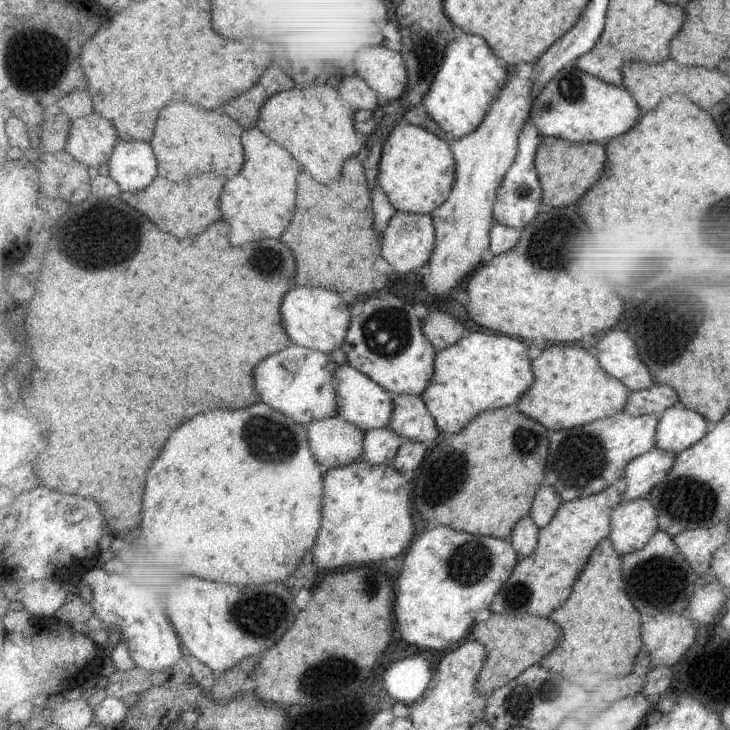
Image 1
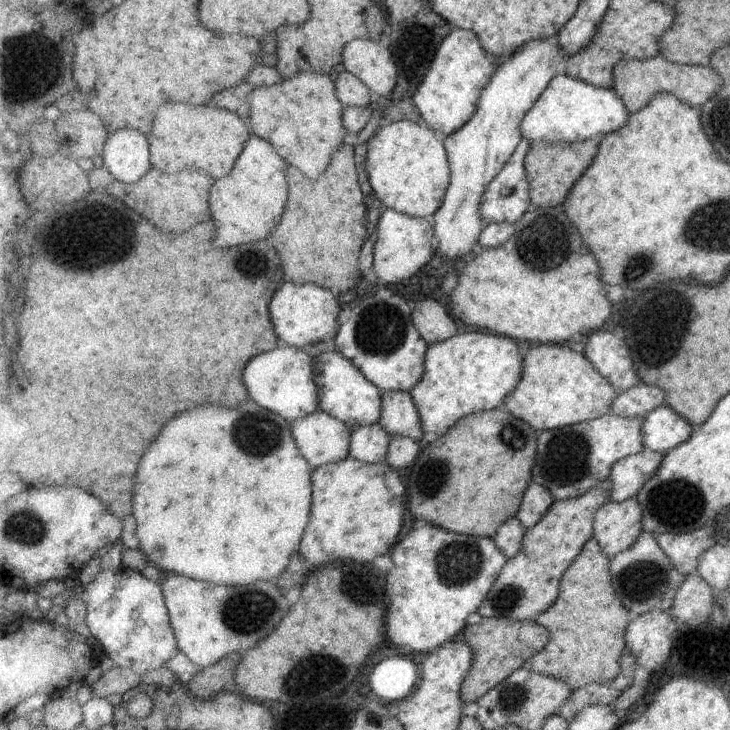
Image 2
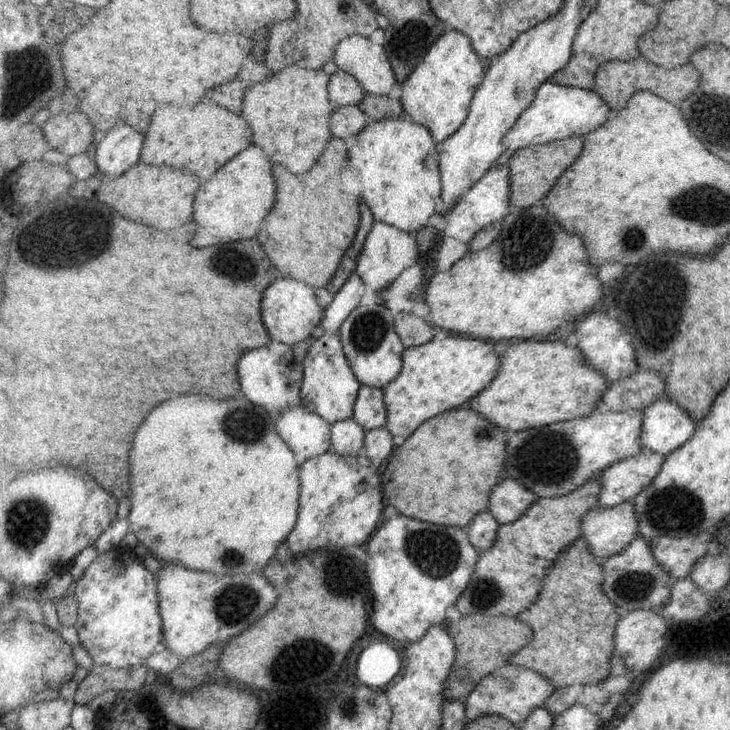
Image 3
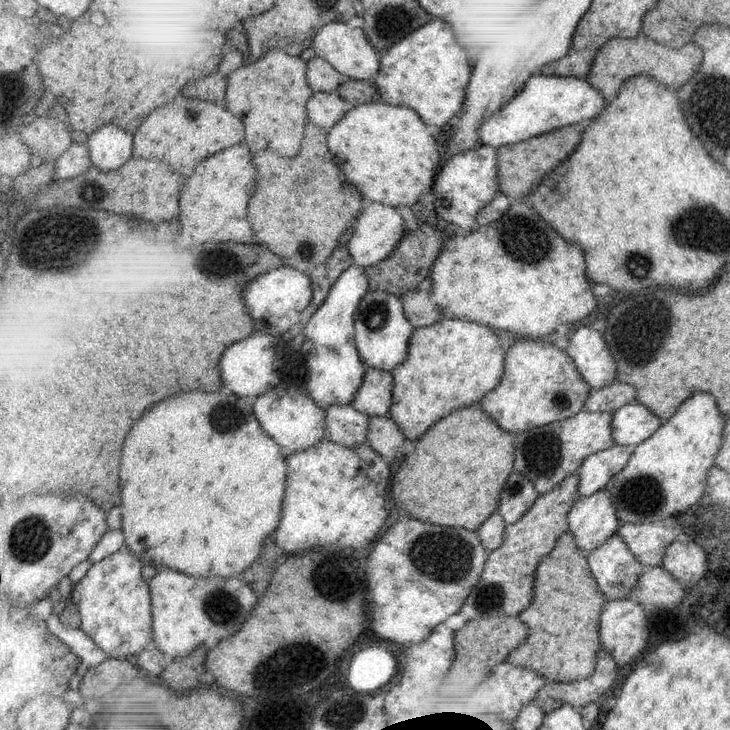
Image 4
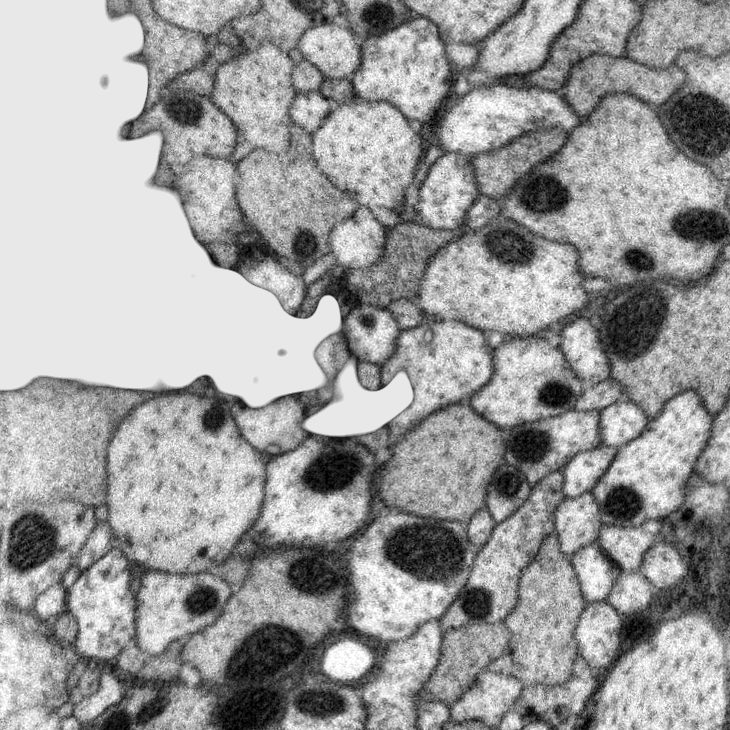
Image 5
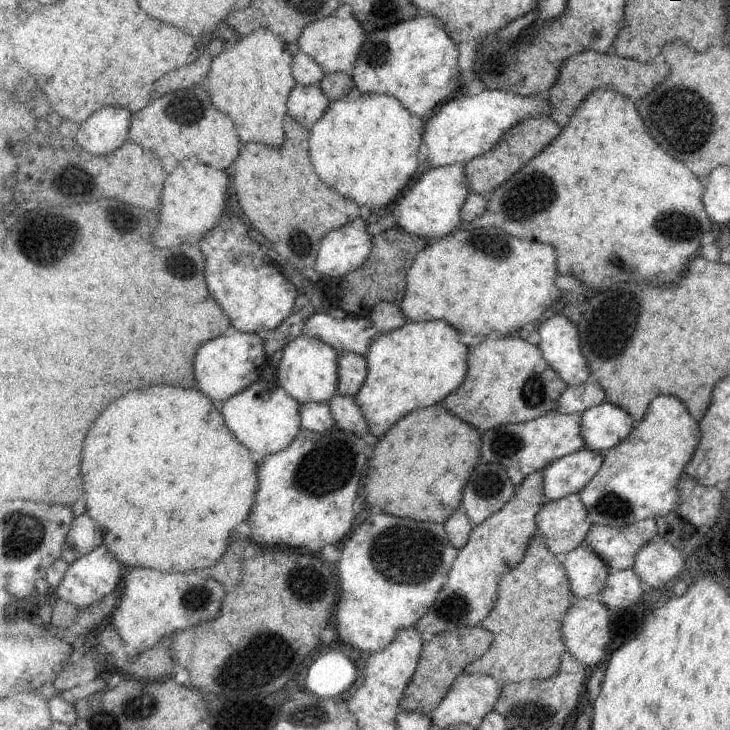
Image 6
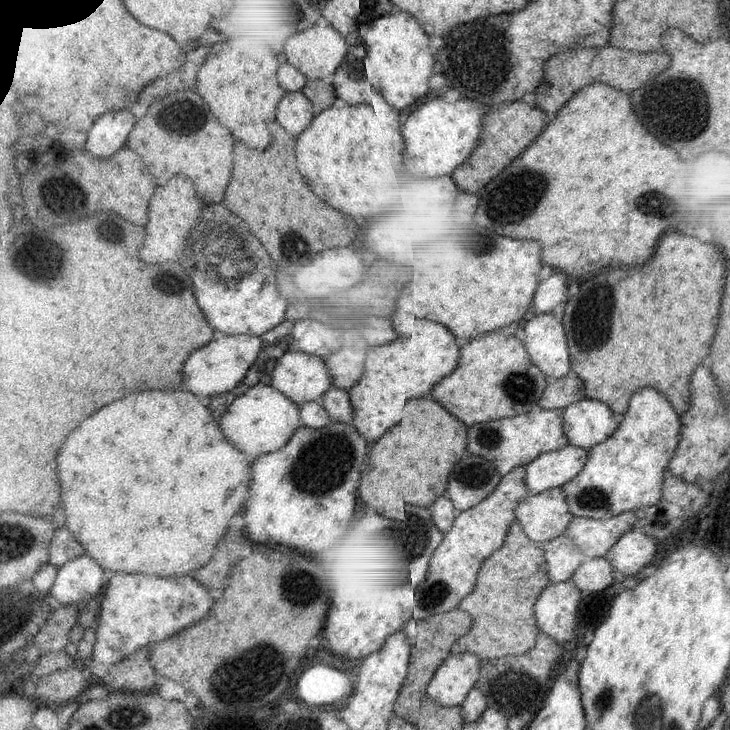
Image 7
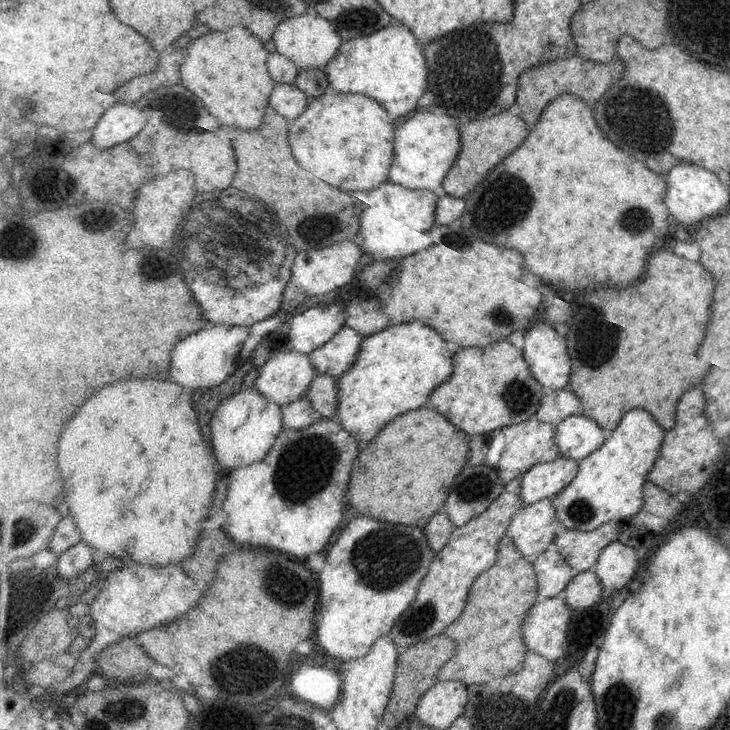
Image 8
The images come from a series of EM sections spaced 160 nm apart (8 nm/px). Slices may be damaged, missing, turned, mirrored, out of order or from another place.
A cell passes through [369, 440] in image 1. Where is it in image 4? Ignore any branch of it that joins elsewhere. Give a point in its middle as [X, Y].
[347, 426]

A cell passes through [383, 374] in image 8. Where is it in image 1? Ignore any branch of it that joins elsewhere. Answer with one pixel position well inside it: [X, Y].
[484, 372]

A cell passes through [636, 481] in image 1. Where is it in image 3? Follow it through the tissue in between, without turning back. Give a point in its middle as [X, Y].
[628, 479]

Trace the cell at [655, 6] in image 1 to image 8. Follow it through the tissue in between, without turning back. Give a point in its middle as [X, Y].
[477, 73]

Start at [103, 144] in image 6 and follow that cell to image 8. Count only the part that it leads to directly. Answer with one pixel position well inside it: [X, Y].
[122, 123]

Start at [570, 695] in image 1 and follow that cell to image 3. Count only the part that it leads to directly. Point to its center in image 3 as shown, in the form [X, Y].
[514, 691]

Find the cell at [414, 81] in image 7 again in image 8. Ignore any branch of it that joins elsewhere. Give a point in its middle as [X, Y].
[392, 68]

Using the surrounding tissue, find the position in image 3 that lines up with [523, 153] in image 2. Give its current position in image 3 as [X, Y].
[519, 156]

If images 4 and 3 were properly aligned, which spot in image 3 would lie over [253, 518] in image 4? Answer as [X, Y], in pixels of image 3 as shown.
[260, 517]

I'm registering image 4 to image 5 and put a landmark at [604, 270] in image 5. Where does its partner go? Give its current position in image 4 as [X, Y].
[597, 273]

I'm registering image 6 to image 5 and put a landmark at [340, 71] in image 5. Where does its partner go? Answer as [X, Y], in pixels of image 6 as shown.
[352, 70]

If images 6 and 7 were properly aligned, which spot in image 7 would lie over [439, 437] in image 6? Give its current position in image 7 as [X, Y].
[440, 430]

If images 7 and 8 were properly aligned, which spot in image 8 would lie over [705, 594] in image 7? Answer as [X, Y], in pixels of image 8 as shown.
[712, 608]

